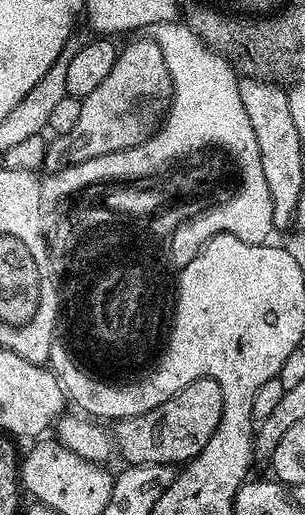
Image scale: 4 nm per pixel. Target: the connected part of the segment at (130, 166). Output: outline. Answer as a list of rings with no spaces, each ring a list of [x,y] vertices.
[[[185,21],[156,23],[147,29],[148,38],[163,49],[163,59],[167,61],[169,76],[173,82],[171,106],[157,132],[147,142],[138,147],[115,153],[103,153],[103,157],[91,157],[82,163],[73,163],[61,171],[53,171],[50,179],[43,183],[43,195],[50,204],[57,204],[57,195],[73,191],[93,179],[126,179],[129,175],[145,175],[153,167],[163,165],[168,168],[171,156],[200,143],[225,143],[233,147],[241,167],[245,167],[245,191],[228,205],[220,205],[209,215],[190,221],[188,227],[178,231],[169,240],[169,261],[174,268],[186,267],[201,251],[201,246],[216,235],[234,235],[244,243],[265,243],[273,226],[273,205],[267,181],[263,177],[263,165],[259,157],[259,141],[255,141],[255,129],[247,121],[247,109],[239,101],[238,76],[233,76],[224,54],[214,51],[197,32],[192,31]]]

